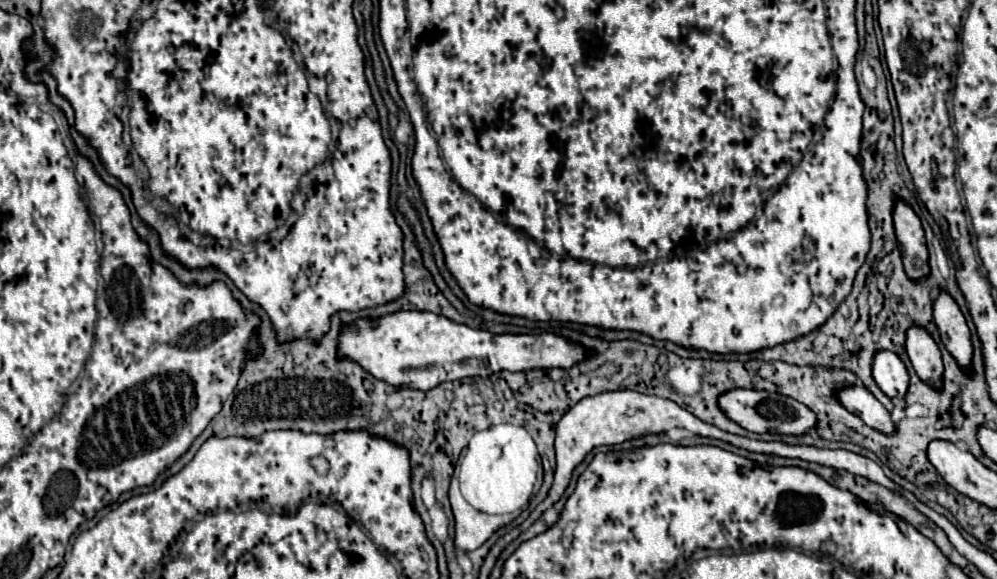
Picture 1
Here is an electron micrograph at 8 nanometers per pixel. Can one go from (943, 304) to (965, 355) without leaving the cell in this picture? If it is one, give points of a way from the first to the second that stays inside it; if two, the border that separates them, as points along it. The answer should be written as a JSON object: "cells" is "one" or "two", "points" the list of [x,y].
{"cells":"one","points":[[950,330]]}

